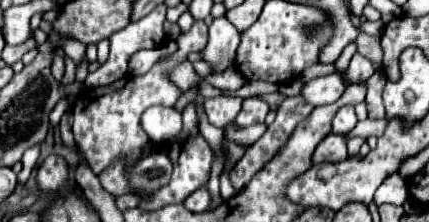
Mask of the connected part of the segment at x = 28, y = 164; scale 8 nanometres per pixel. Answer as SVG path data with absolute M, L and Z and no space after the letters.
M37 144L36 146L33 146L32 148L26 150L26 152L23 154L23 157L21 159L23 168L21 172L17 174L18 184L22 184L24 186L24 184L29 179L39 159L40 150L41 150L41 145Z

